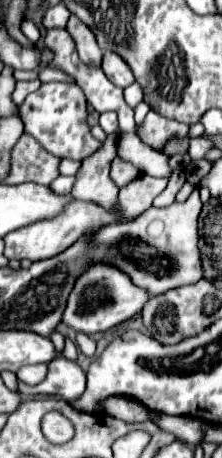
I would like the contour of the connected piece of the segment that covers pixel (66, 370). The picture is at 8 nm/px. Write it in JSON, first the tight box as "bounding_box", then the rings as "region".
{"bounding_box":[19,356,87,400],"region":[[[61,356],[49,364],[49,372],[39,386],[29,388],[19,382],[19,390],[35,396],[45,394],[45,396],[59,396],[63,400],[75,400],[85,390],[85,380],[87,380],[85,370],[77,362]]]}

